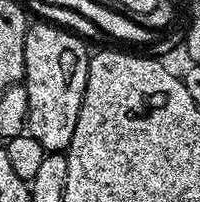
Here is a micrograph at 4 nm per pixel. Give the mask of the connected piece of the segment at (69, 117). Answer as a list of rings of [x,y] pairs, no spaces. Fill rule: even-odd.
[[[32,21],[28,25],[23,73],[29,106],[26,133],[31,134],[43,150],[63,152],[73,140],[73,128],[77,128],[81,100],[85,96],[88,61],[89,49],[77,35],[47,22]]]

